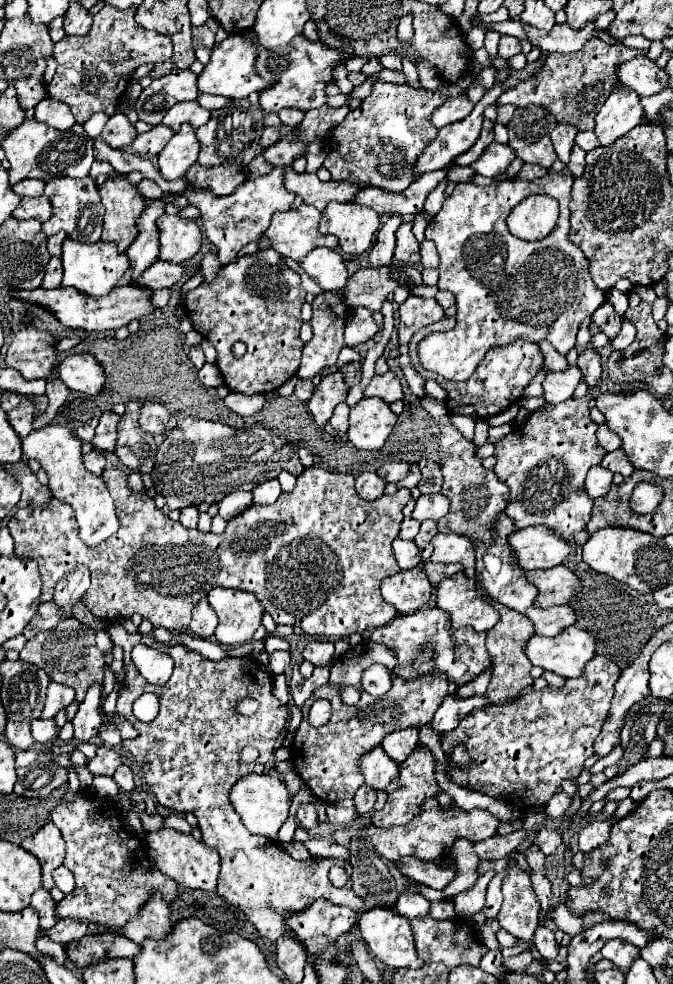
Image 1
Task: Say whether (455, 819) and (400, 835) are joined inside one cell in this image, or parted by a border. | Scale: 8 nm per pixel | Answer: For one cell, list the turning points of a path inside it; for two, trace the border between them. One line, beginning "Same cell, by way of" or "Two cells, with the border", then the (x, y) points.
Same cell, by way of (425, 832), (412, 837)

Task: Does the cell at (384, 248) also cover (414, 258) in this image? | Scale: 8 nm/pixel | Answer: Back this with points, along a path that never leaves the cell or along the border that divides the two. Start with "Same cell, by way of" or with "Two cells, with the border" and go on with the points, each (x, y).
Two cells, with the border (393, 261), (394, 250), (396, 247), (396, 232), (403, 223)

